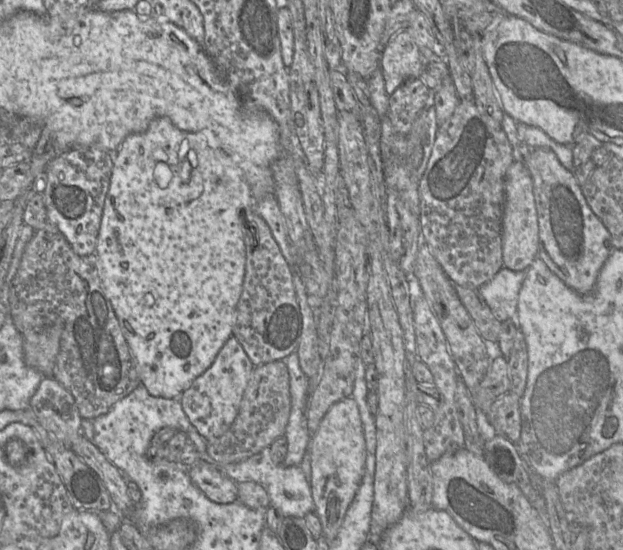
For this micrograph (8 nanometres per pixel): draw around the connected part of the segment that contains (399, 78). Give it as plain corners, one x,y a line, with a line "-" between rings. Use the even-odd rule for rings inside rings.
407,30
396,33
384,47
381,70
389,96
406,80
420,77
422,55

